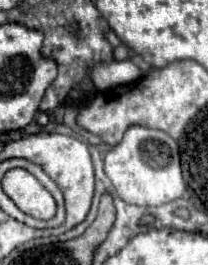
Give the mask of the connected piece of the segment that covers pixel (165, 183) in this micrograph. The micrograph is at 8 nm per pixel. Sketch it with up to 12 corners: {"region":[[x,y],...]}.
{"region":[[130,127],[104,171],[130,205],[186,193],[178,143]]}

